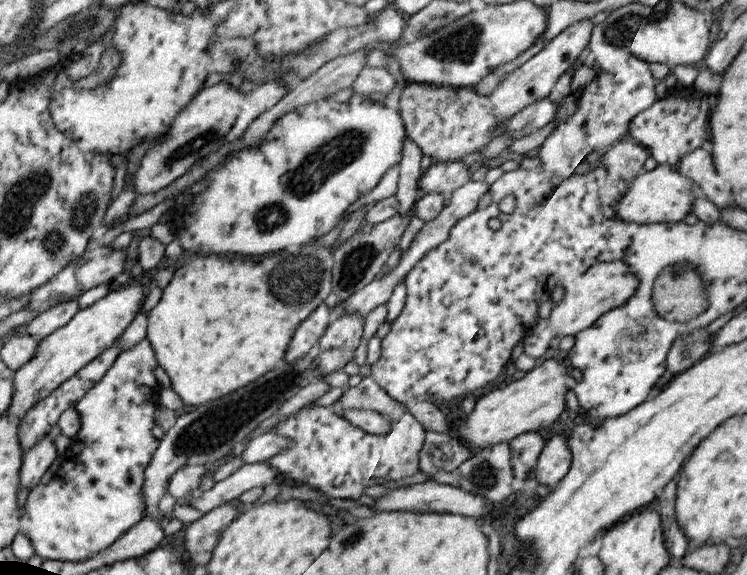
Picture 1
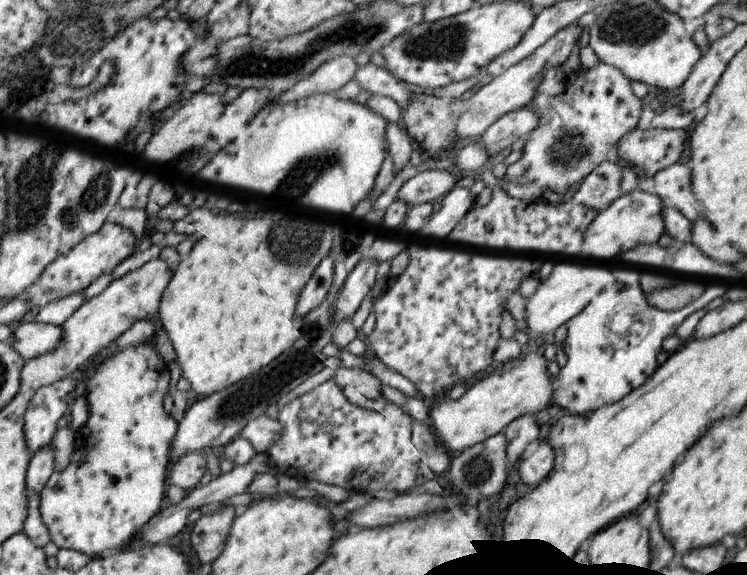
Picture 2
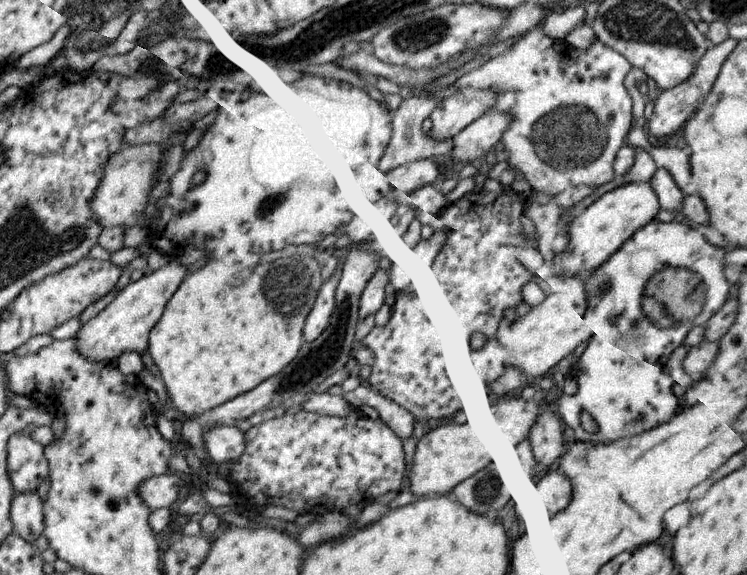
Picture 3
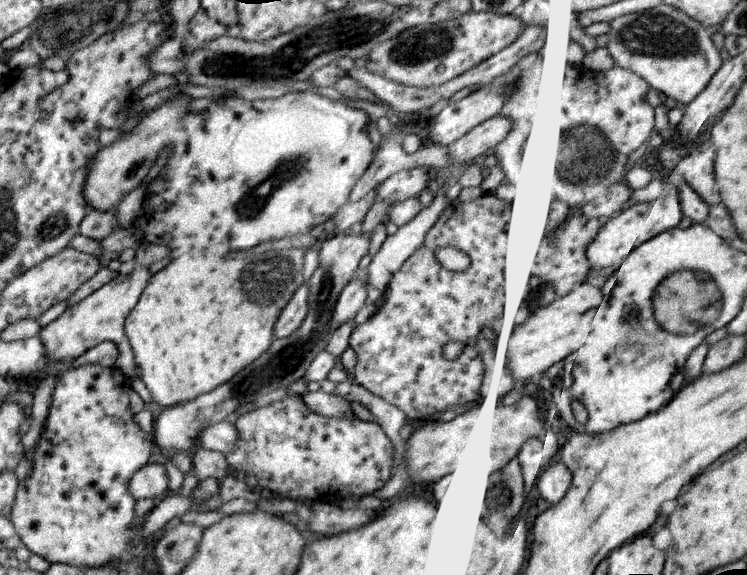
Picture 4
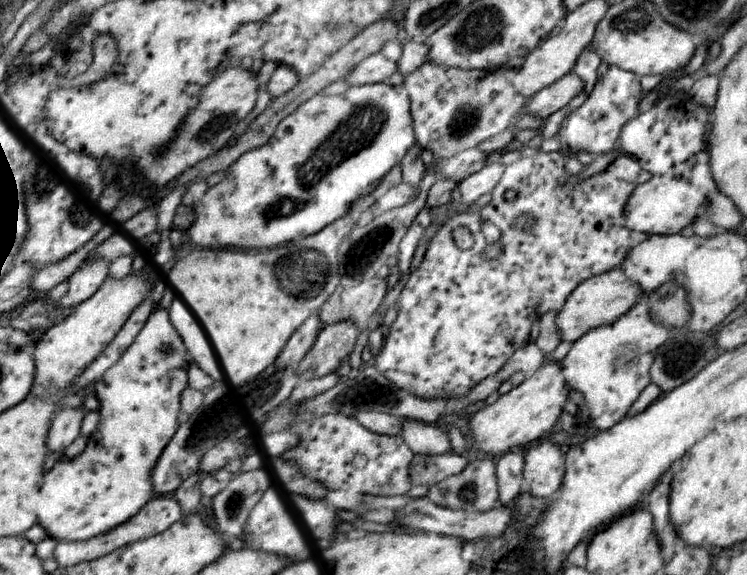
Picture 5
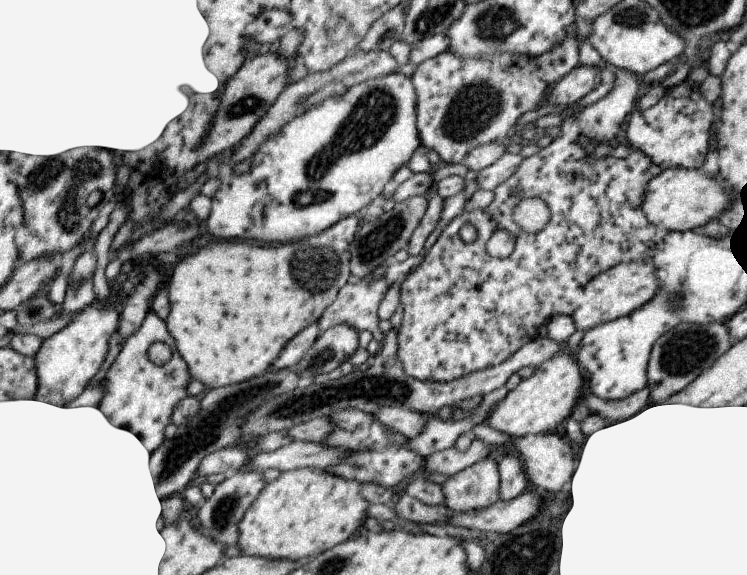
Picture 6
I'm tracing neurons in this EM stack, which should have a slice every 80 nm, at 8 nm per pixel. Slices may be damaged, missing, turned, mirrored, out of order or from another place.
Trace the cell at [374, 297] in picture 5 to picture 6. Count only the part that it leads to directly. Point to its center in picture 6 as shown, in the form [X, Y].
[356, 305]

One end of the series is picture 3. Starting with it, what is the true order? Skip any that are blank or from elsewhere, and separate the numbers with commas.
3, 4, 2, 1, 5, 6

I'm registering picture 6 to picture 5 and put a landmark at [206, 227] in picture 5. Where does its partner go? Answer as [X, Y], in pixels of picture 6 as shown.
[216, 220]

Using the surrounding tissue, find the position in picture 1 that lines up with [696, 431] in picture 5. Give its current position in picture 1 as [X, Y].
[706, 417]

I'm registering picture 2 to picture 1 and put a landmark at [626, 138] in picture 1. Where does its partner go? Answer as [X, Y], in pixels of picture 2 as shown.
[610, 157]

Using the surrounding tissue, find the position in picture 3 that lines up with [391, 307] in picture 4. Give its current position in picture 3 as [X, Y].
[406, 311]

